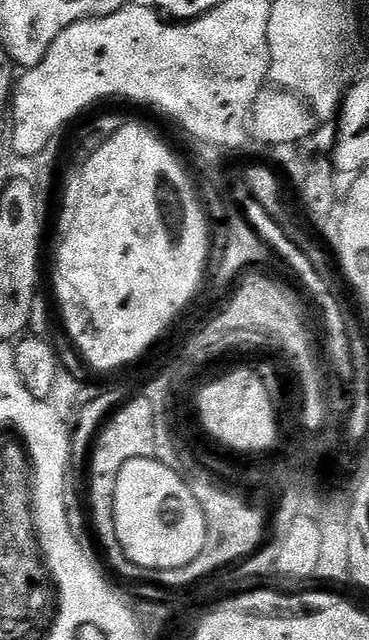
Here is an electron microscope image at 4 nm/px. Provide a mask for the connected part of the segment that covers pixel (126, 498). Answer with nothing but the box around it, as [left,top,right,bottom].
[114,458,206,570]

